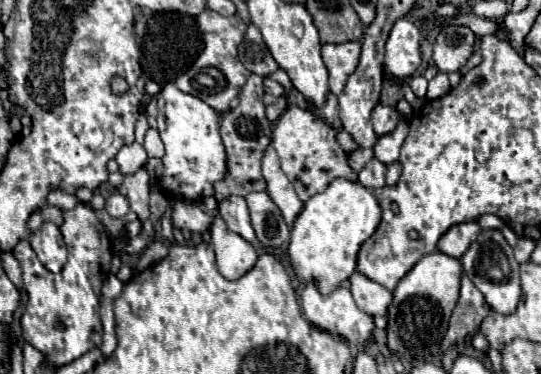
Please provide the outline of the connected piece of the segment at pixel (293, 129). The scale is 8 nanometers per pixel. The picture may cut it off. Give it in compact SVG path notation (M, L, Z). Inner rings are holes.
M296 104L288 106L288 110L278 118L272 134L272 146L280 156L280 166L284 174L296 188L302 202L306 202L316 192L322 192L334 178L358 182L358 174L348 164L348 154L340 148L336 140L338 132L340 130L328 126L326 120L314 110L306 110Z

